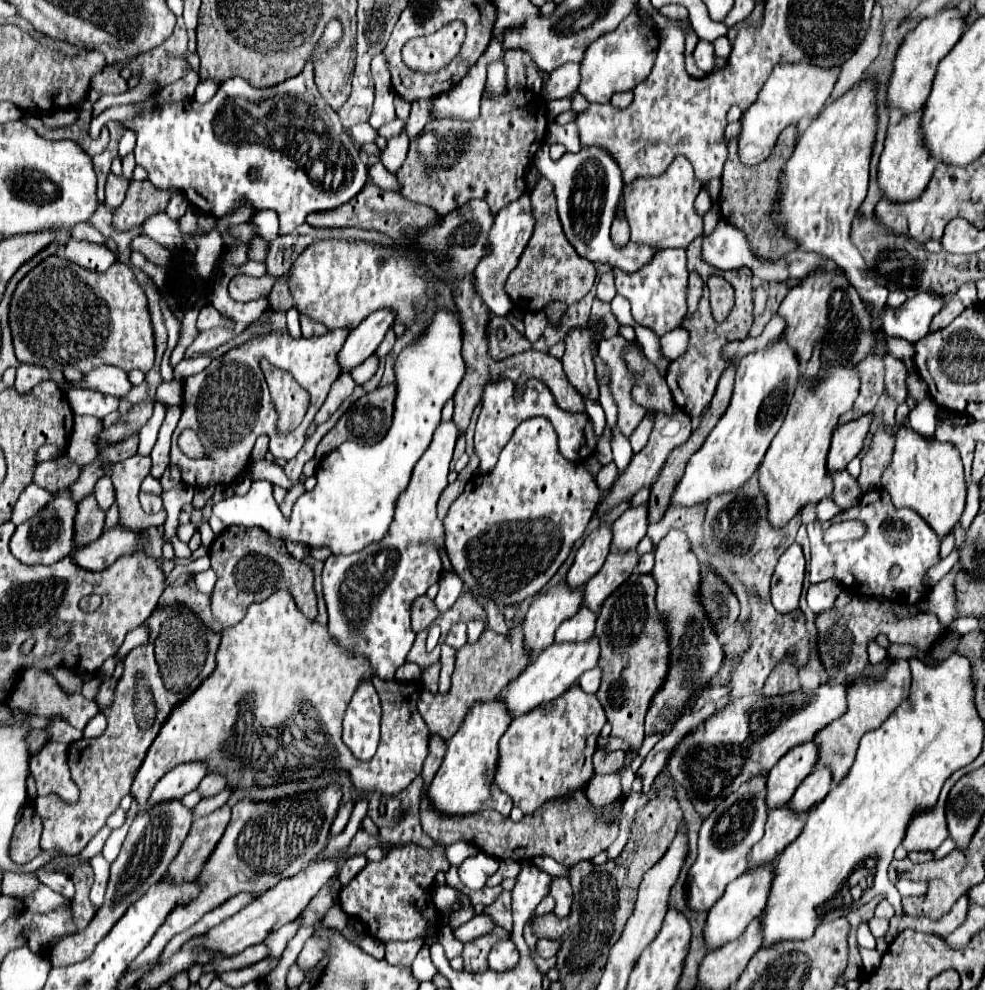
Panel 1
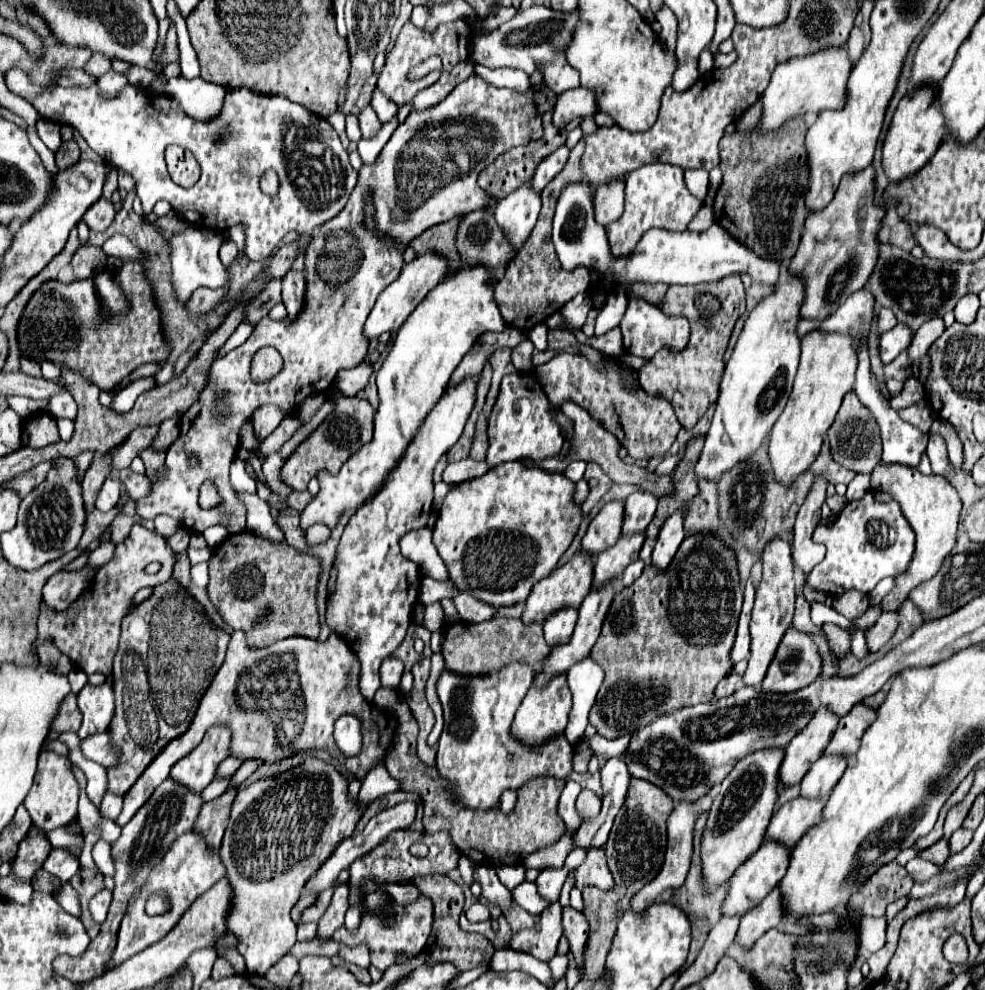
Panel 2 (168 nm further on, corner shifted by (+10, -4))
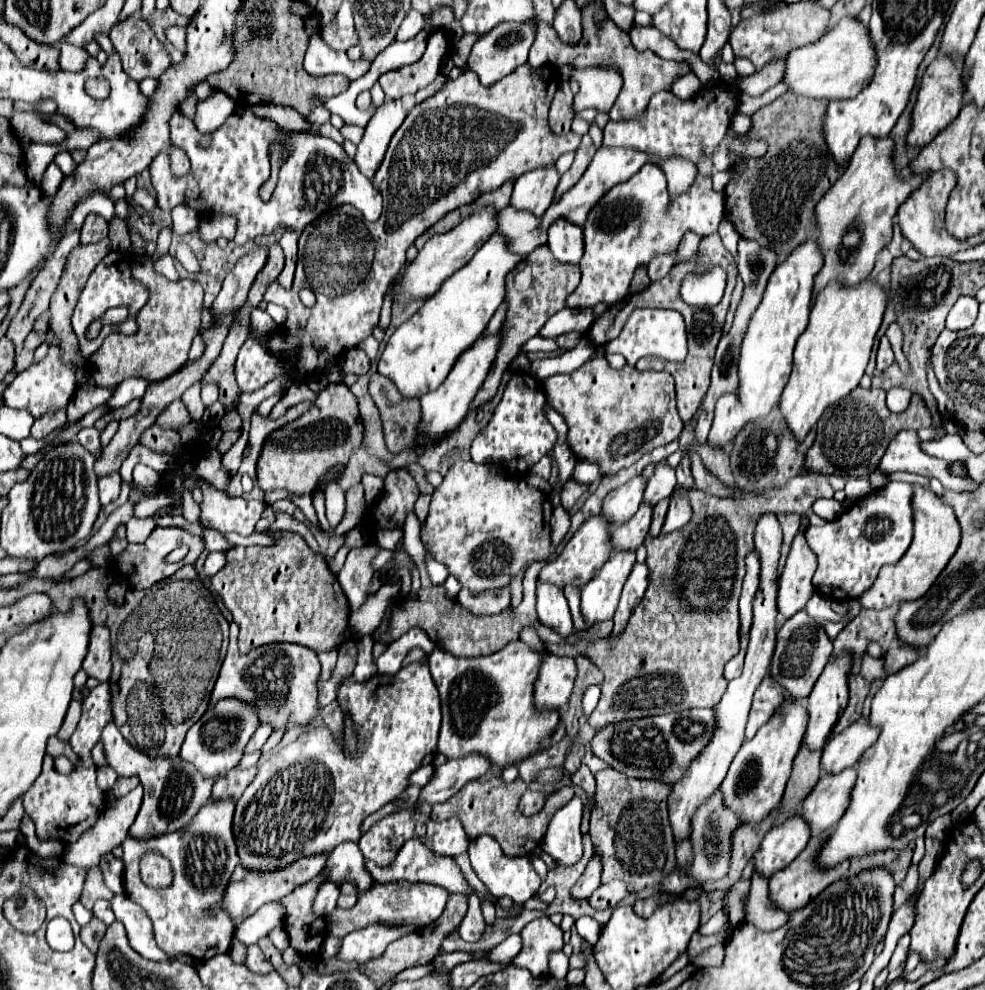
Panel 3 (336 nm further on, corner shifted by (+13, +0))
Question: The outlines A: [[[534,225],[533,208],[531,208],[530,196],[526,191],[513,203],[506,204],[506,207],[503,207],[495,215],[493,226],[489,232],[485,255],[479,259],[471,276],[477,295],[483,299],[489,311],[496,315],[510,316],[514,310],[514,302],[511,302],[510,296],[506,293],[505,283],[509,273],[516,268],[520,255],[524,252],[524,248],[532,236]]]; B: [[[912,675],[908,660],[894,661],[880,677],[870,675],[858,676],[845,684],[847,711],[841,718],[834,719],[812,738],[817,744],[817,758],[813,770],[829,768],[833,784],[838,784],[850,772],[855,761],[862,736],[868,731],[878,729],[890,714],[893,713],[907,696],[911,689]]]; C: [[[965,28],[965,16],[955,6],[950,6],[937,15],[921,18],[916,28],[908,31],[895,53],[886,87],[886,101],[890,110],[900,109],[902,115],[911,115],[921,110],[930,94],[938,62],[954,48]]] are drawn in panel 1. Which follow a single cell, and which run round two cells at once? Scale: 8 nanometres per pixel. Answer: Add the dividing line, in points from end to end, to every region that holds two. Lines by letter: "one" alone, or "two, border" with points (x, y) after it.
A: one
B: one
C: one

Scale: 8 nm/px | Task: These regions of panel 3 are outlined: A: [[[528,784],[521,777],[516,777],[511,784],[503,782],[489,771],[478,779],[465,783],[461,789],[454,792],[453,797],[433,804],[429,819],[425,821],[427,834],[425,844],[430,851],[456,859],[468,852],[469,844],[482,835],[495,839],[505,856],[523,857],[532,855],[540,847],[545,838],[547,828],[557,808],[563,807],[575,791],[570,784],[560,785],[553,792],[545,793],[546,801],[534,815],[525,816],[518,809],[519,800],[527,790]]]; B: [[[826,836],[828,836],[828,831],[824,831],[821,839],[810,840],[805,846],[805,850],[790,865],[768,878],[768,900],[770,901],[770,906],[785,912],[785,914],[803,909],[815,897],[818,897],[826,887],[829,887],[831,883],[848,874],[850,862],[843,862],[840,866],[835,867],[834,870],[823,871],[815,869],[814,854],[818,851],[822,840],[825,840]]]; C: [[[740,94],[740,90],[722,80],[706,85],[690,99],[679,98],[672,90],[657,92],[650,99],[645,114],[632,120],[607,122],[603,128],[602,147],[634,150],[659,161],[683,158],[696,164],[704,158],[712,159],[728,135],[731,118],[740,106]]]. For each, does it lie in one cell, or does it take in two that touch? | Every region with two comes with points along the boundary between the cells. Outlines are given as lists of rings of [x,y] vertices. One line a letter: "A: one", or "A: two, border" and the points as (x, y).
A: two, border (429, 819), (439, 821), (451, 815), (453, 816), (461, 824), (466, 837), (470, 841)
B: one
C: one

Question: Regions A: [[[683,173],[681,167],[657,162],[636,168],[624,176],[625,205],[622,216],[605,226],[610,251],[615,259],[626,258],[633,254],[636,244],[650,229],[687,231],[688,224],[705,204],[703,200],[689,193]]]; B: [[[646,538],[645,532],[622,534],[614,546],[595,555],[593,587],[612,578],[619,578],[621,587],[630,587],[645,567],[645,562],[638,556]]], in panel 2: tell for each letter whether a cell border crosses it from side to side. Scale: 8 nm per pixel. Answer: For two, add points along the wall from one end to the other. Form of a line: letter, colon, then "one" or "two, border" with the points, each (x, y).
A: one
B: two, border (638, 559), (633, 560), (623, 569), (620, 578)

